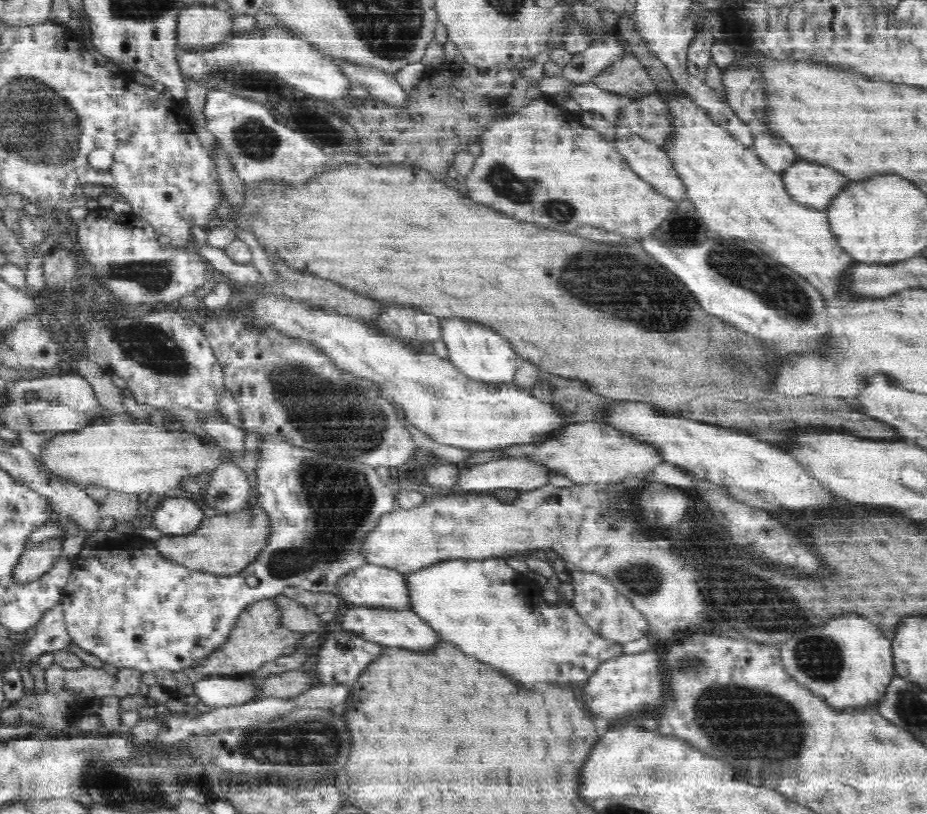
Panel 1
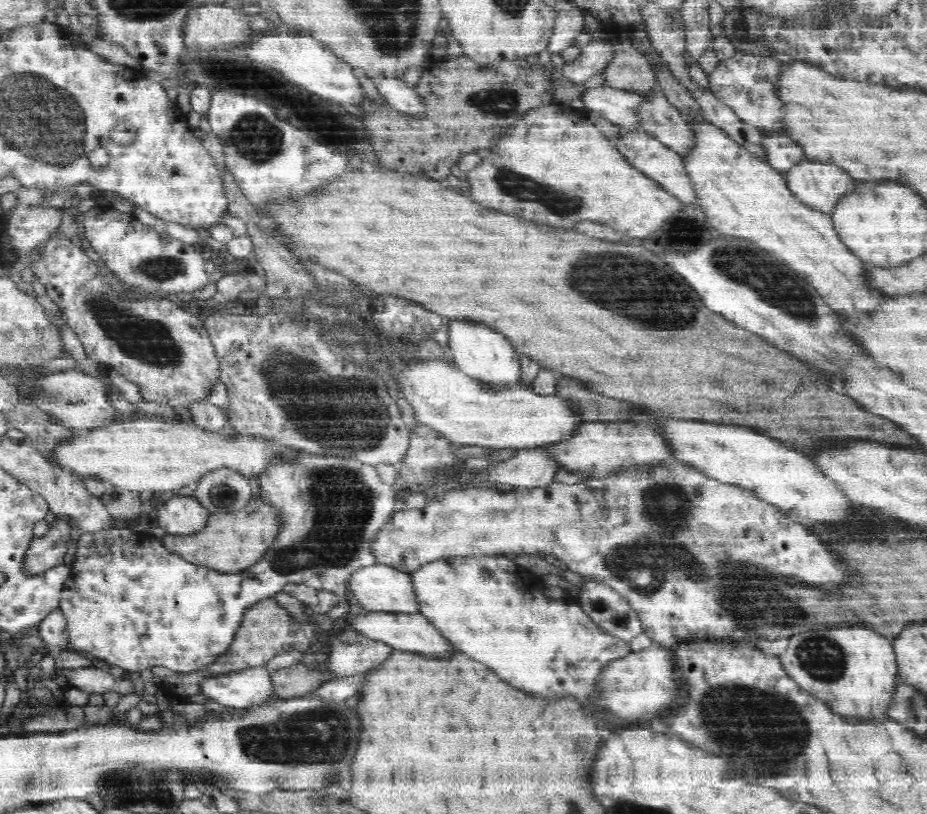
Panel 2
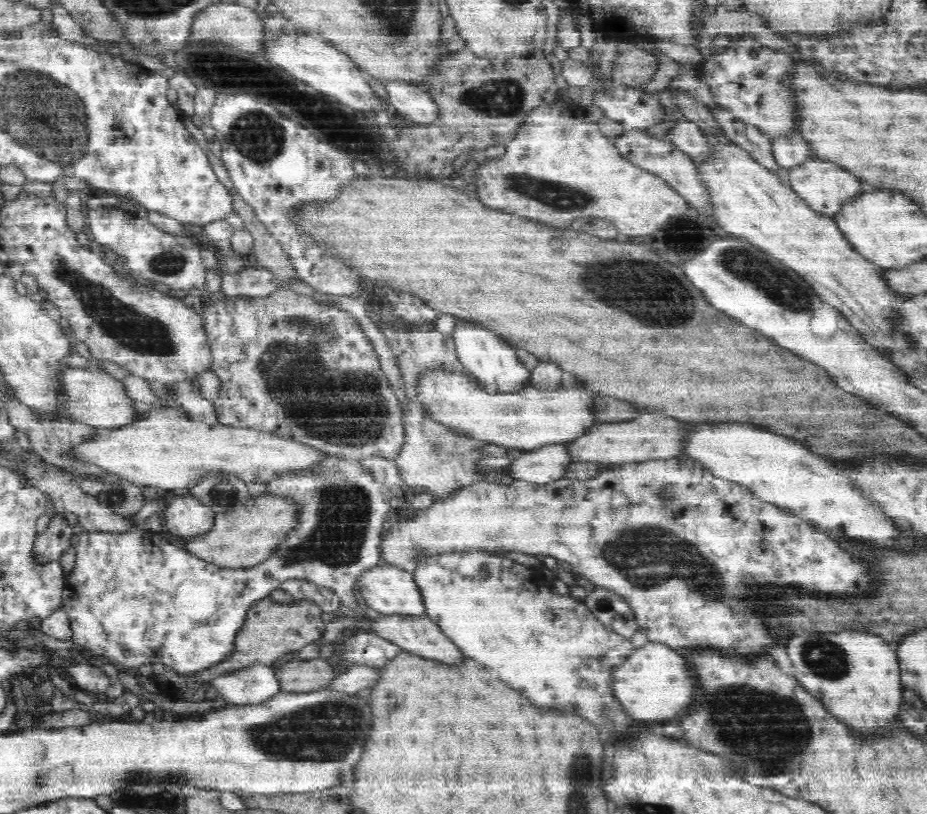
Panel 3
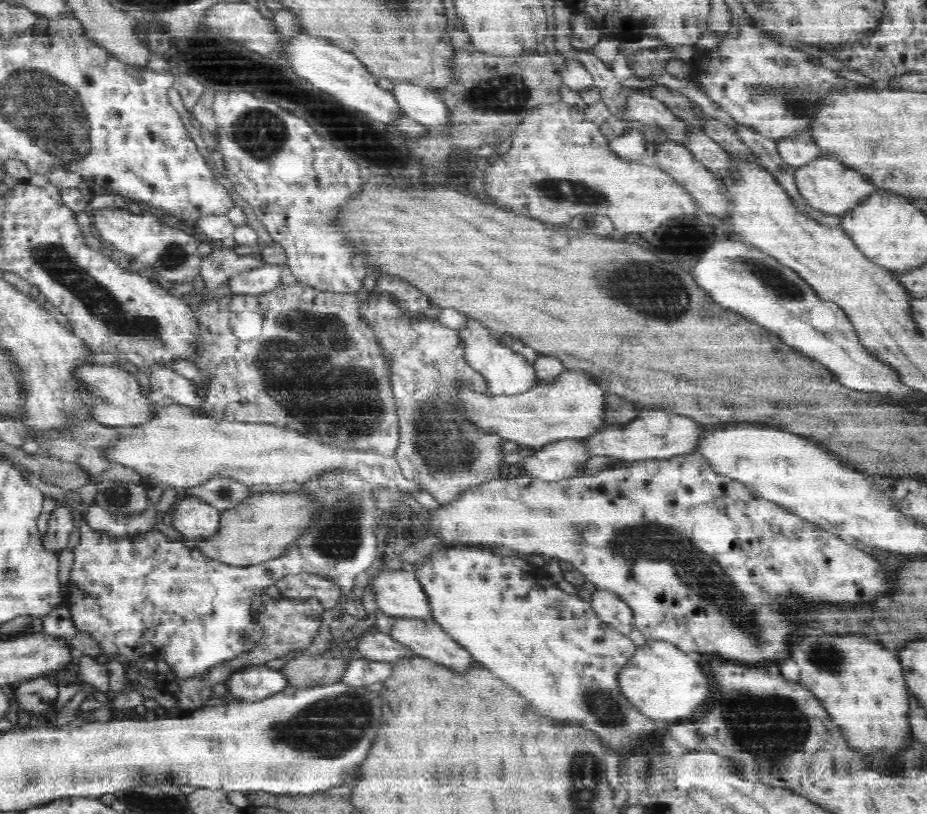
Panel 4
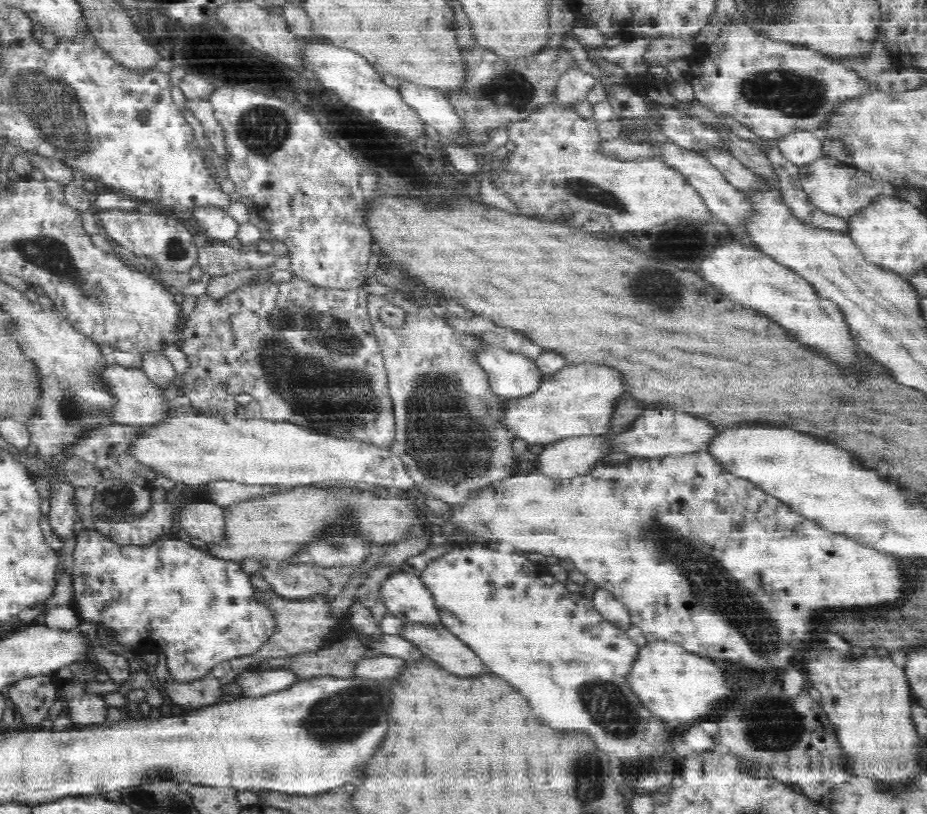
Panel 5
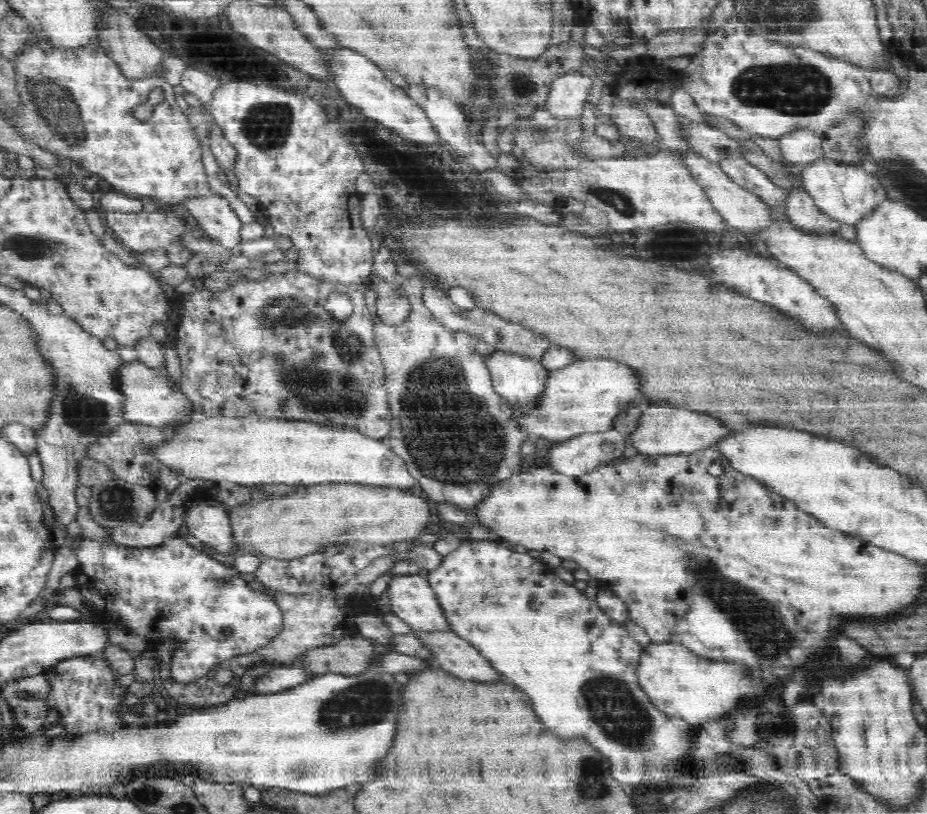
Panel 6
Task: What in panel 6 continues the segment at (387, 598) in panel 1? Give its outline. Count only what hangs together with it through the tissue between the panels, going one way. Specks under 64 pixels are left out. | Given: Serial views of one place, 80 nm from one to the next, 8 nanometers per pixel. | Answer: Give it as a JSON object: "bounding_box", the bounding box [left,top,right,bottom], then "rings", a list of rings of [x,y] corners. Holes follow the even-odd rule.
{"bounding_box":[388,575,453,633],"rings":[[[404,575],[392,579],[388,588],[391,613],[399,616],[415,633],[453,631],[453,626],[427,576]]]}

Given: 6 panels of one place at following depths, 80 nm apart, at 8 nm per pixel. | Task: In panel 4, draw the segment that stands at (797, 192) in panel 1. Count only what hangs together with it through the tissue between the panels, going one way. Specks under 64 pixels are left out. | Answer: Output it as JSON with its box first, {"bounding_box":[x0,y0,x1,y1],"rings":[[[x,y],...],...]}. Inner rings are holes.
{"bounding_box":[795,155,878,217],"rings":[[[824,155],[804,166],[797,167],[795,177],[796,184],[801,194],[808,200],[808,204],[823,213],[841,217],[852,212],[878,190],[870,180],[866,180],[862,174],[853,168],[847,167],[834,155]]]}

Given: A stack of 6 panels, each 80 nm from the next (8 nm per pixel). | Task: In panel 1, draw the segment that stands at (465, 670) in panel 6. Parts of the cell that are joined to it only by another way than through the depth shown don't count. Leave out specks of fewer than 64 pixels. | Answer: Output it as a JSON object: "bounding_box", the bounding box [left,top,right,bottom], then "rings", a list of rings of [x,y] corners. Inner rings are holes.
{"bounding_box":[341,607,440,652],"rings":[[[369,607],[350,608],[341,620],[341,626],[346,631],[355,632],[370,642],[380,642],[384,646],[394,648],[406,648],[414,652],[424,650],[436,650],[440,644],[440,634],[430,628],[428,622],[424,622],[421,616],[412,611],[391,611],[382,609],[370,609]]]}

